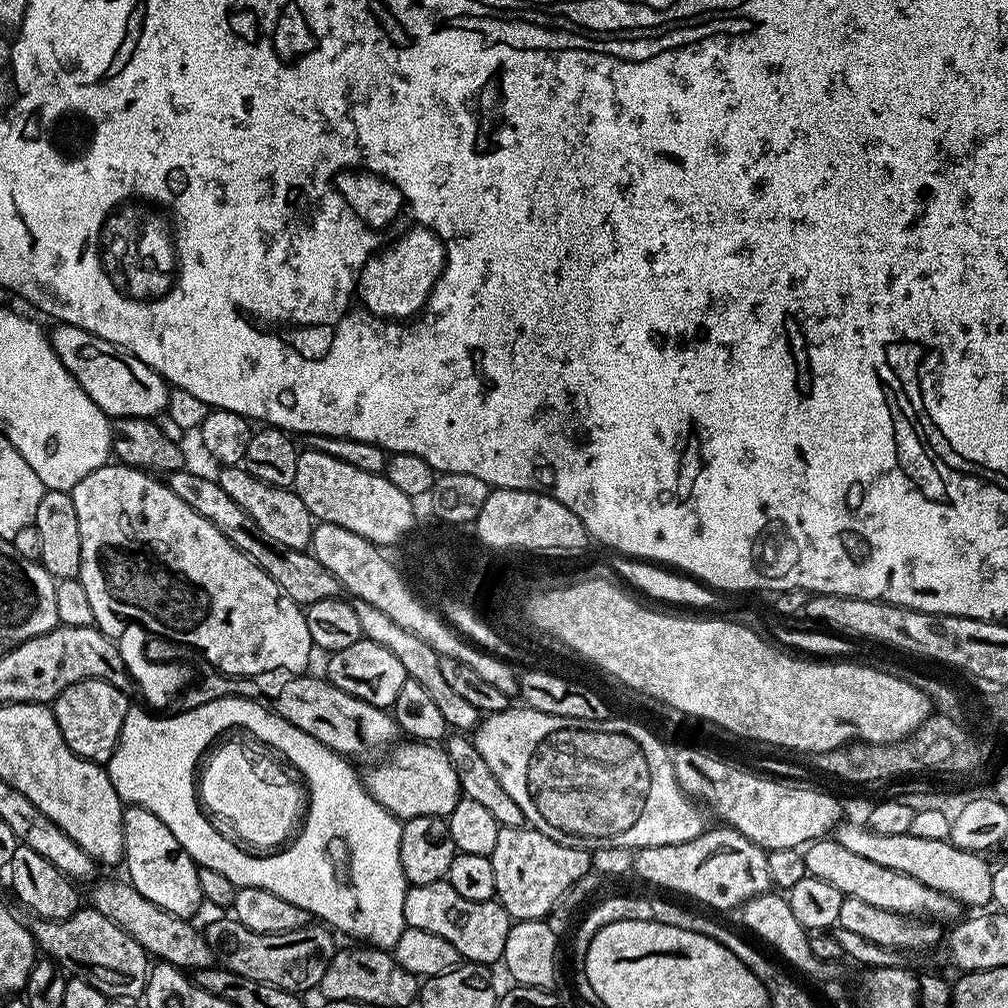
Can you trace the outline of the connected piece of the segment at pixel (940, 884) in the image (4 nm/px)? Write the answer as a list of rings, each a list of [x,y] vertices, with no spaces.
[[[841,822],[834,829],[834,839],[846,850],[875,862],[877,866],[886,866],[886,870],[898,870],[910,878],[918,878],[930,886],[941,897],[961,900],[964,904],[992,904],[992,869],[991,863],[983,860],[981,853],[967,848],[955,848],[951,842],[934,838],[915,837],[906,834],[874,834],[863,823],[847,824]]]

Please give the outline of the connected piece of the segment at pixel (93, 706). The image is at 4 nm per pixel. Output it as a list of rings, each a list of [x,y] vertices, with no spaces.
[[[83,680],[74,682],[74,686],[66,686],[50,707],[58,722],[58,730],[62,730],[62,738],[66,738],[66,746],[83,760],[93,760],[95,764],[104,766],[120,740],[130,707],[128,699],[126,693],[118,690],[118,686],[110,686],[110,682]]]

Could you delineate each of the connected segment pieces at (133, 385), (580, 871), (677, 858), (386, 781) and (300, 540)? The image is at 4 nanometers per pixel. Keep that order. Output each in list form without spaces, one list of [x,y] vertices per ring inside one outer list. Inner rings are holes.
[[[57,323],[55,327],[50,332],[54,354],[58,354],[76,384],[110,418],[156,418],[167,409],[164,407],[168,404],[170,385],[146,362],[73,324]]]
[[[501,828],[492,851],[495,899],[505,908],[513,921],[542,920],[564,896],[571,884],[592,872],[592,854],[587,848],[571,848],[546,838],[538,829]]]
[[[709,827],[690,842],[639,849],[634,856],[634,872],[656,888],[689,896],[712,908],[739,909],[745,900],[765,895],[773,887],[767,866],[768,852],[733,828],[719,827]]]
[[[432,742],[397,743],[383,758],[371,765],[368,773],[363,773],[364,788],[387,812],[391,812],[397,820],[403,822],[419,816],[438,816],[446,818],[454,810],[454,806],[462,799],[458,774],[454,774],[454,766],[450,762],[447,751]]]
[[[224,466],[219,469],[218,479],[222,490],[258,522],[260,529],[274,542],[282,542],[282,546],[290,546],[294,549],[306,550],[312,541],[312,532],[315,528],[314,517],[306,508],[306,504],[298,498],[298,494],[292,488],[279,488],[270,486],[254,474],[247,472],[243,466]]]

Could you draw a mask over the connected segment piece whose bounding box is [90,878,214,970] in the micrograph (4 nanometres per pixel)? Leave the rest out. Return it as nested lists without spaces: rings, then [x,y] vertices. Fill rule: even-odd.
[[[127,879],[98,881],[92,888],[90,904],[98,914],[106,914],[110,922],[126,930],[126,934],[130,934],[130,938],[134,938],[134,942],[138,942],[149,957],[185,970],[213,967],[214,955],[205,933],[200,928],[196,929],[191,919],[170,914],[170,910],[154,906],[150,898],[142,898],[142,894],[138,894],[136,887]]]

